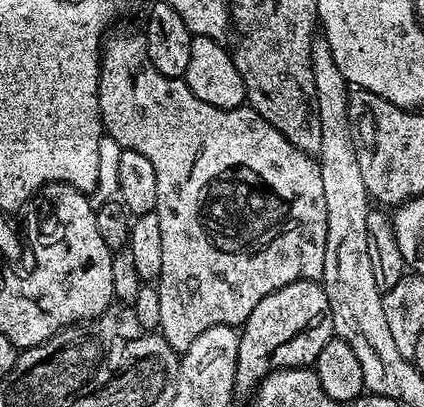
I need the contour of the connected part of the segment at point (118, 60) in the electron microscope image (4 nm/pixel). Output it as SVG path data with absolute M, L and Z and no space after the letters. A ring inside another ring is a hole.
M118 30L107 33L102 43L102 67L98 81L98 111L102 117L102 129L124 150L140 152L152 164L156 172L156 196L158 197L157 215L160 220L161 263L160 276L156 280L160 296L160 324L158 330L172 344L172 348L184 352L200 336L213 326L241 327L246 317L272 292L293 282L321 279L324 272L324 248L328 236L328 208L324 204L324 180L320 180L320 168L311 155L304 153L296 144L282 135L264 116L243 104L237 110L218 110L212 104L204 104L188 88L185 80L169 78L164 72L156 72L152 60L148 60L145 33L134 30Z

